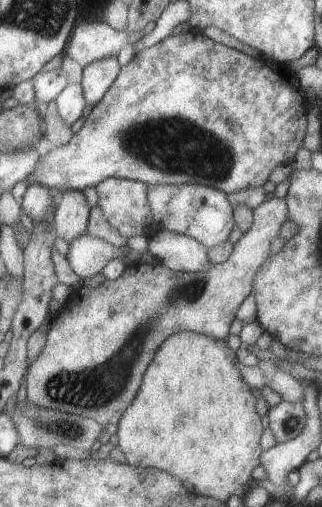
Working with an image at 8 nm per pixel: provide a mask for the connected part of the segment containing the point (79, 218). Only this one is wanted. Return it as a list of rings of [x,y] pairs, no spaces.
[[[69,190],[62,193],[62,198],[54,212],[56,236],[68,243],[77,236],[87,233],[90,218],[90,206],[81,190]]]

